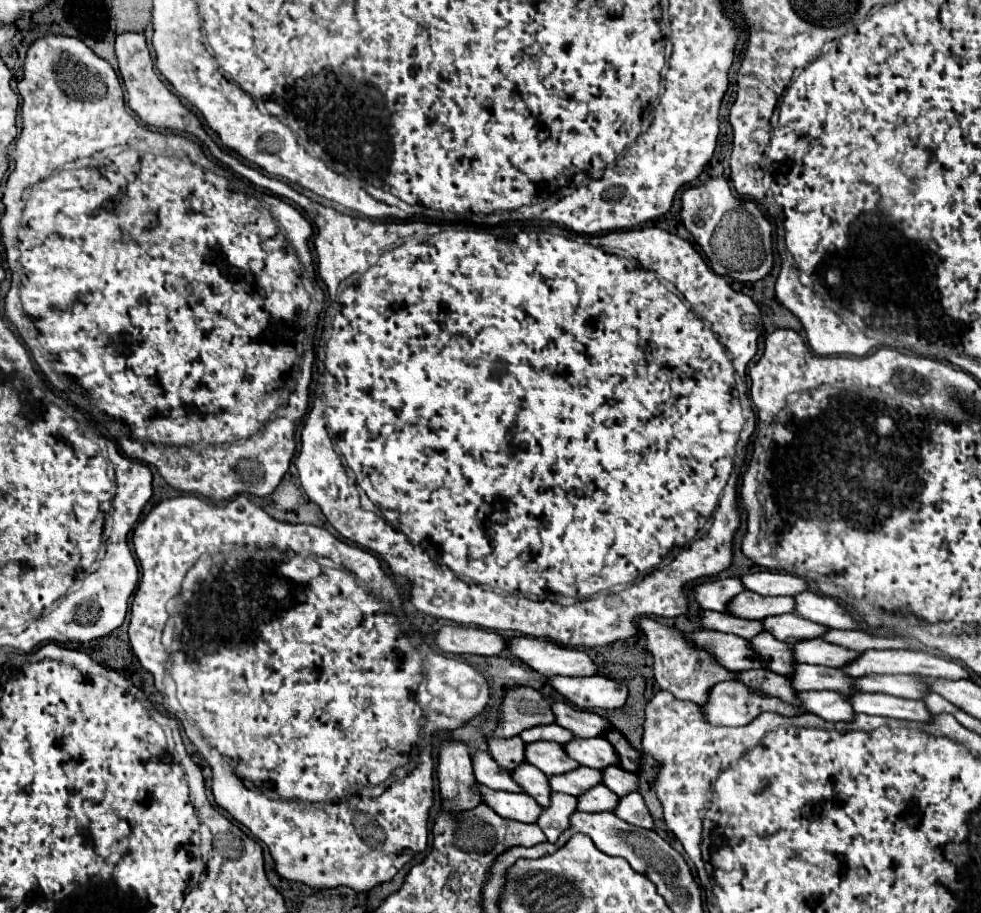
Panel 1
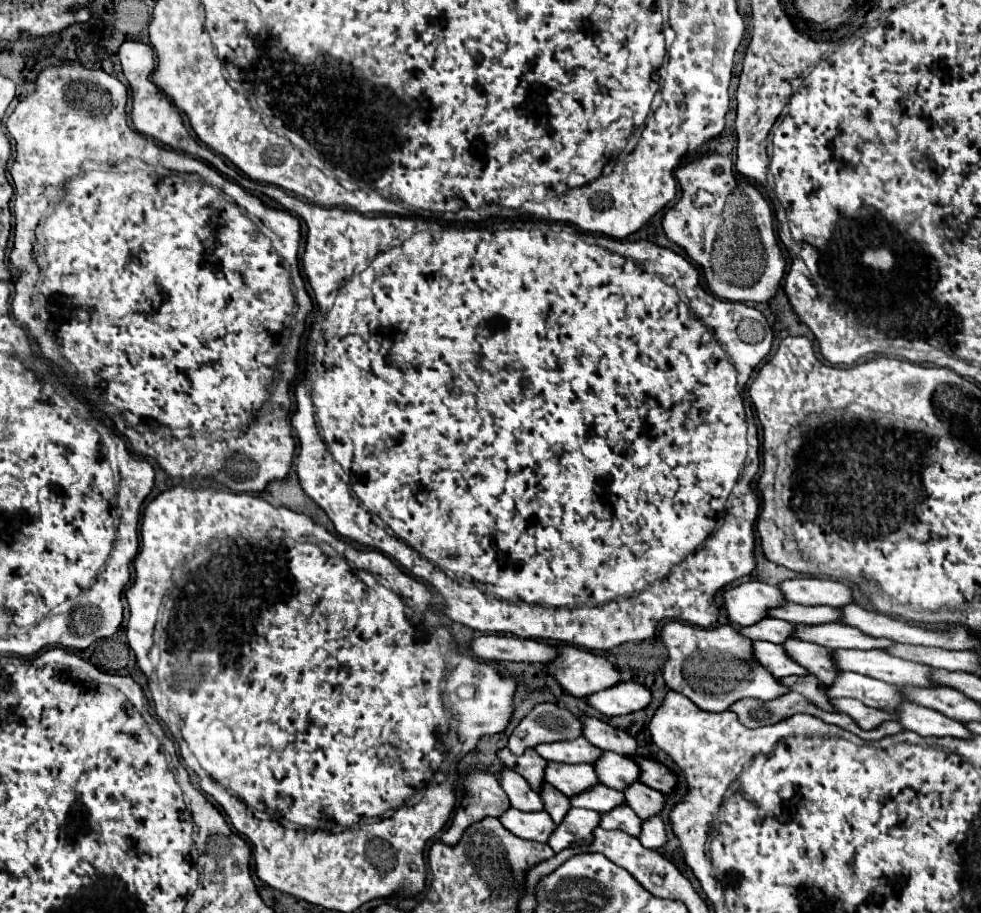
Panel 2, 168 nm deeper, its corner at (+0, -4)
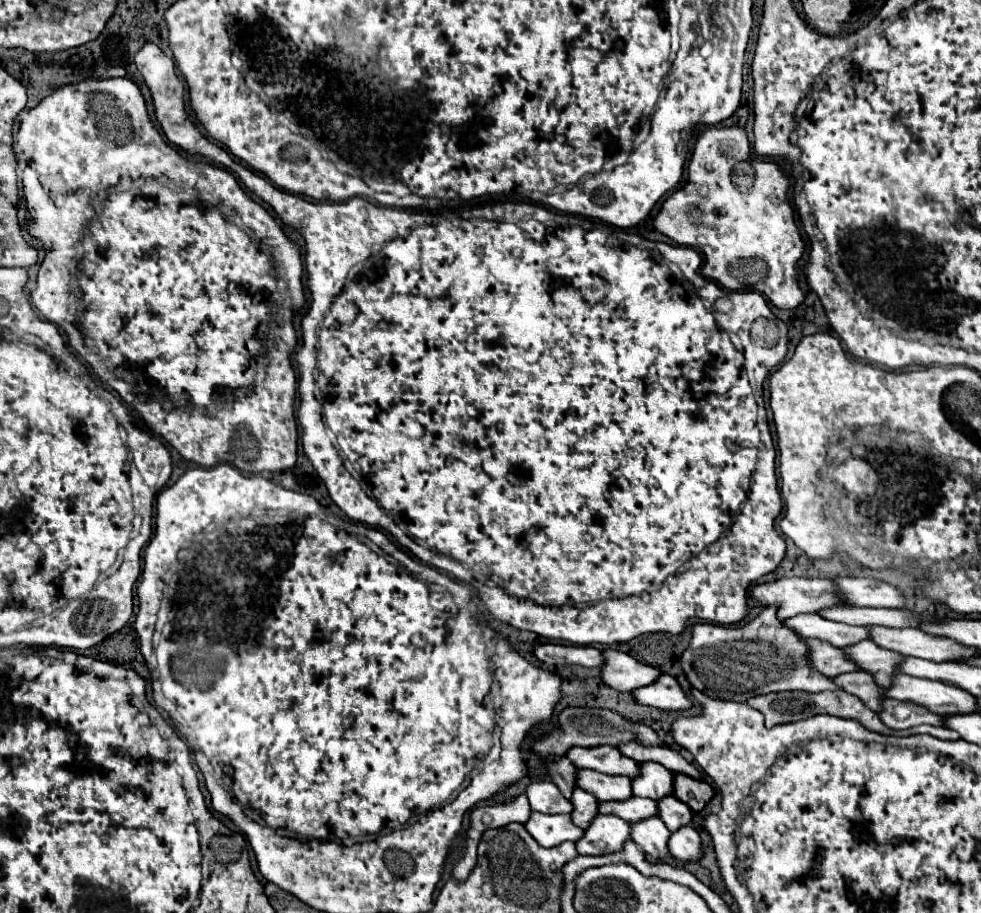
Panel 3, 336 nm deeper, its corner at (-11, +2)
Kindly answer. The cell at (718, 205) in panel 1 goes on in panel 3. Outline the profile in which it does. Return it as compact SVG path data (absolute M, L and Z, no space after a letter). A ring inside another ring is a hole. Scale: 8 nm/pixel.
M705 127L697 135L687 165L685 185L663 201L653 227L677 245L701 249L707 259L705 275L721 287L729 291L757 291L767 295L767 299L779 309L795 309L805 301L797 275L797 263L805 253L805 241L795 225L795 211L789 205L789 185L789 175L777 161L757 159L751 155L747 131L743 127Z

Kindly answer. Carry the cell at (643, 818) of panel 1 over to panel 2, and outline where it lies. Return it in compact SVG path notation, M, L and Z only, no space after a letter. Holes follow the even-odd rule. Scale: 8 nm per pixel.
M658 815L644 819L638 839L640 839L642 845L648 847L648 849L658 849L658 847L662 847L662 845L666 843L666 831L664 831L662 819L660 819Z

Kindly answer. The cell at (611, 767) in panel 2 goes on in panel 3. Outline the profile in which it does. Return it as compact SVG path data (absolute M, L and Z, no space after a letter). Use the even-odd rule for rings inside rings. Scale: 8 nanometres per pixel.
M643 763L643 775L633 779L633 795L659 801L673 795L673 771L657 763Z

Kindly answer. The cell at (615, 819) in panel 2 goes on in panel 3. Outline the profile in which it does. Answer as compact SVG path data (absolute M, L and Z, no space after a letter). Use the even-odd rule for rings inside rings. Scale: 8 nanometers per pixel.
M655 817L655 819L647 819L643 823L635 823L635 827L631 827L631 835L633 841L653 859L665 861L671 853L667 847L667 841L671 837L671 833L667 831L665 823Z

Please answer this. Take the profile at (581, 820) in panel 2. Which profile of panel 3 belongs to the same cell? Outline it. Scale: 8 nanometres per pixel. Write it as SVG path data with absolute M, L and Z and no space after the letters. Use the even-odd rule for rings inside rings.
M597 815L583 839L579 839L579 855L605 855L619 851L631 839L631 825L615 815Z

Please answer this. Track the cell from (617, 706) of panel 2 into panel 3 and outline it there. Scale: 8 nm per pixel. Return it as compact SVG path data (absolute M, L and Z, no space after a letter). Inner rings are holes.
M661 675L657 683L641 687L639 691L633 691L633 697L641 705L649 705L657 709L673 709L673 711L691 709L691 701L679 687L677 679L671 675Z

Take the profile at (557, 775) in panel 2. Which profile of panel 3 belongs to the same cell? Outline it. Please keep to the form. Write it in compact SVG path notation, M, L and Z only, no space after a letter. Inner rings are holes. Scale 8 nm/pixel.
M577 771L577 785L593 793L599 801L625 801L631 797L631 779L621 775L603 775L599 771Z

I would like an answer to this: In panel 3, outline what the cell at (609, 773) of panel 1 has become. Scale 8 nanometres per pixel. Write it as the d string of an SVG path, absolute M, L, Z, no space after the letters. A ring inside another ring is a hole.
M677 797L661 799L657 805L659 805L659 817L671 833L689 825L693 819L693 811L685 803L681 803Z

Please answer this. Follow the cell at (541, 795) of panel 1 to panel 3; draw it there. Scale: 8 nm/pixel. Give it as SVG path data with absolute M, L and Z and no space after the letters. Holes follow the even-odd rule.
M575 787L571 803L573 803L573 807L575 807L573 813L571 813L571 819L575 821L575 825L581 827L581 829L589 827L589 823L591 823L591 821L597 817L597 813L599 813L599 811L597 811L597 809L599 809L599 801L595 799L595 795L591 795L591 793L587 793L587 791Z

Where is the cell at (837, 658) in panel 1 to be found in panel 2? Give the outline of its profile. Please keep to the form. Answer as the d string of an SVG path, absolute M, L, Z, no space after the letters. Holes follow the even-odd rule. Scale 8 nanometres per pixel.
M836 649L832 659L840 671L868 675L892 685L934 685L930 681L930 667L892 657L880 649Z

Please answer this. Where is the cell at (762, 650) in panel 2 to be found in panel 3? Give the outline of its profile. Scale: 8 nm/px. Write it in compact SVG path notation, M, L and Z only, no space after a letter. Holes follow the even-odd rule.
M807 639L807 645L811 647L811 665L815 665L821 673L829 677L837 677L841 673L859 671L859 665L847 657L847 653L839 647L833 647L831 643L825 643L821 639Z

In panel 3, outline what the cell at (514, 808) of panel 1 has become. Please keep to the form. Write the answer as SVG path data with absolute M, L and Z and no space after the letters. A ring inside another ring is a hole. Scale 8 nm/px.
M535 811L525 823L525 829L541 847L557 847L565 841L579 841L585 833L583 829L575 827L569 815L543 815Z

